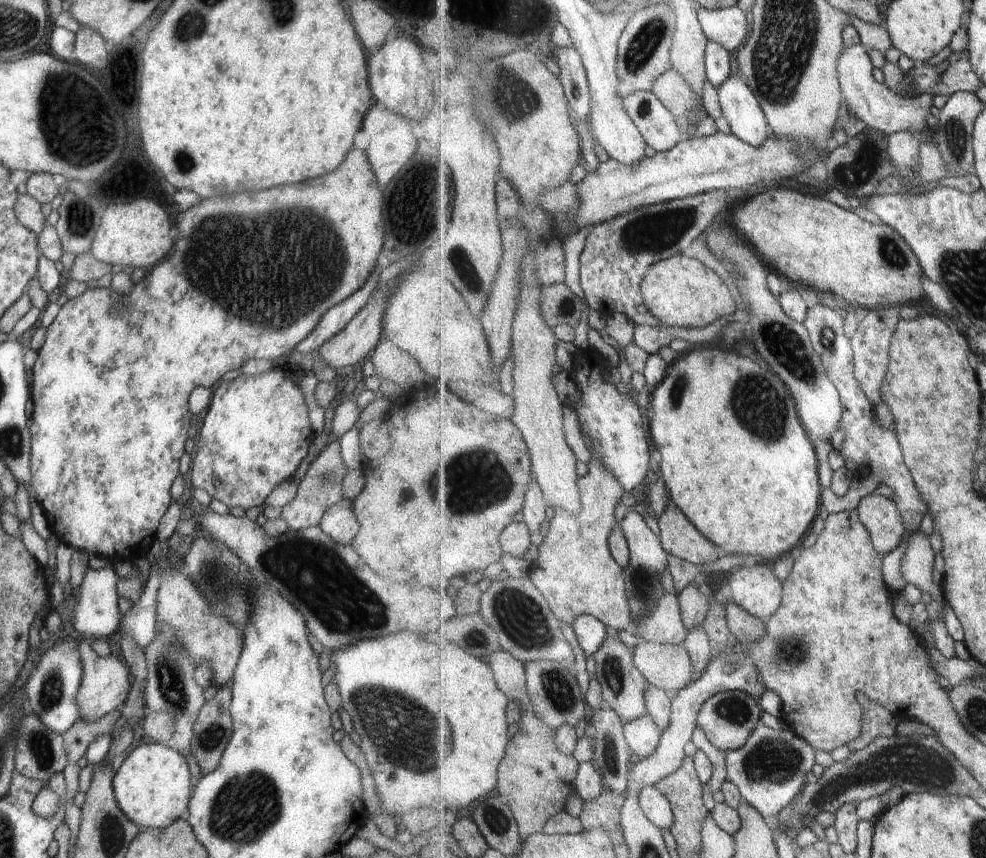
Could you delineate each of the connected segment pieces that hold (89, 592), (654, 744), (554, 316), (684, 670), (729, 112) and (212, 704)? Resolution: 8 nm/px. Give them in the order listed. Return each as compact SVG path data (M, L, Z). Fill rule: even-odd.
M111 564L109 568L85 569L79 592L75 594L78 600L72 617L73 627L79 634L101 638L101 636L115 632L121 615L118 609L119 596L116 591L116 577Z
M649 715L640 716L625 724L627 740L634 754L641 759L651 756L657 750L663 733Z
M555 283L542 290L542 313L552 329L563 325L577 326L583 308L581 300L566 283Z
M639 640L639 644L632 648L634 661L637 668L643 673L643 676L651 685L666 690L670 695L684 689L696 680L694 671L694 662L686 645L668 644L662 645L645 640Z
M730 76L717 90L720 108L735 136L747 144L764 145L771 126L754 90L742 76Z
M219 686L213 698L201 705L193 723L189 749L201 775L216 767L231 736L230 698L230 688Z

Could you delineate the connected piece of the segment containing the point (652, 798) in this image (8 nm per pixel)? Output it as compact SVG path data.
M645 786L641 790L640 805L649 820L661 830L671 830L674 826L674 812L666 796L653 786Z

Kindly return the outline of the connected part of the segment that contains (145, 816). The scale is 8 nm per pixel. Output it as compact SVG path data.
M161 743L141 744L129 752L128 756L121 762L112 778L112 789L118 807L132 823L154 829L165 829L174 820L179 819L179 815L183 811L188 810L190 780L191 775L189 775L187 763L175 748Z

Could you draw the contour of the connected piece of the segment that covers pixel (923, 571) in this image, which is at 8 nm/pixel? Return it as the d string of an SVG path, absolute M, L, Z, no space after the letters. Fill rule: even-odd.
M917 531L910 534L908 547L902 562L902 571L907 582L914 584L921 592L927 592L933 600L947 604L941 585L933 582L935 552L929 537Z

